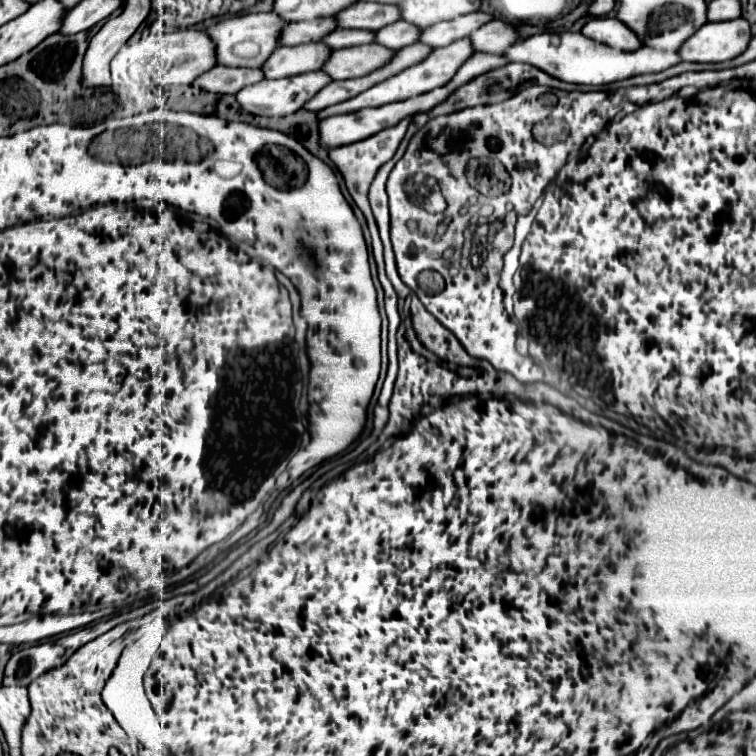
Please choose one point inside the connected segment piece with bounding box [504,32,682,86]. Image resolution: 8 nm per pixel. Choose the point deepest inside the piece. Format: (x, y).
(570, 56)

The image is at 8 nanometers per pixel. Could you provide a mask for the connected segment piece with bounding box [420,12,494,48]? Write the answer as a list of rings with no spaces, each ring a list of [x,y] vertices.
[[[472,12],[472,14],[458,16],[456,20],[450,20],[450,22],[438,22],[438,24],[432,24],[432,26],[424,28],[420,42],[428,44],[428,46],[434,46],[434,48],[448,46],[450,42],[456,42],[460,38],[468,38],[468,34],[482,28],[490,20],[494,20],[492,14]]]

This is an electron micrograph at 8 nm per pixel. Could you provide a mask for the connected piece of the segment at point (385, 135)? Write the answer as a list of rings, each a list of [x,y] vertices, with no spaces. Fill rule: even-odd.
[[[402,120],[398,126],[392,126],[392,128],[386,128],[382,132],[378,132],[376,136],[370,136],[366,140],[360,140],[360,142],[354,142],[354,144],[346,144],[346,146],[338,146],[338,148],[332,148],[330,150],[330,160],[336,164],[336,168],[340,170],[340,174],[344,176],[344,182],[346,182],[346,188],[352,196],[352,200],[356,202],[356,206],[362,210],[362,214],[366,214],[366,222],[368,222],[368,228],[370,228],[370,234],[372,234],[372,250],[374,250],[374,260],[378,264],[378,278],[382,282],[382,288],[386,292],[386,314],[388,314],[388,320],[390,320],[390,334],[388,334],[388,354],[390,356],[396,356],[396,330],[400,326],[400,314],[398,314],[398,296],[396,296],[396,290],[392,288],[386,272],[384,272],[384,258],[382,258],[382,242],[380,242],[380,236],[378,236],[378,226],[374,222],[374,216],[372,216],[372,210],[370,210],[370,204],[368,204],[368,188],[378,172],[378,168],[382,164],[386,164],[398,150],[398,144],[402,142],[404,134],[406,134],[406,128],[408,128],[410,120]]]

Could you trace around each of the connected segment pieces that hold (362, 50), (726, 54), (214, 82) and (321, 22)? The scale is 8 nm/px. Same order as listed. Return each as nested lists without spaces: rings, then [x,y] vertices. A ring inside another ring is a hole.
[[[376,42],[356,48],[334,50],[332,58],[328,58],[324,66],[324,72],[330,74],[334,80],[360,78],[364,74],[370,74],[386,66],[394,58],[394,54],[396,50],[390,50],[386,46],[376,46]]]
[[[744,18],[708,22],[680,48],[688,62],[724,62],[740,56],[750,44],[750,24]]]
[[[216,66],[210,72],[202,74],[194,84],[216,94],[236,94],[244,86],[256,84],[264,80],[264,72],[260,68],[230,68],[230,66]]]
[[[316,18],[304,22],[290,22],[282,32],[282,46],[298,46],[308,42],[320,42],[338,28],[334,18]]]

